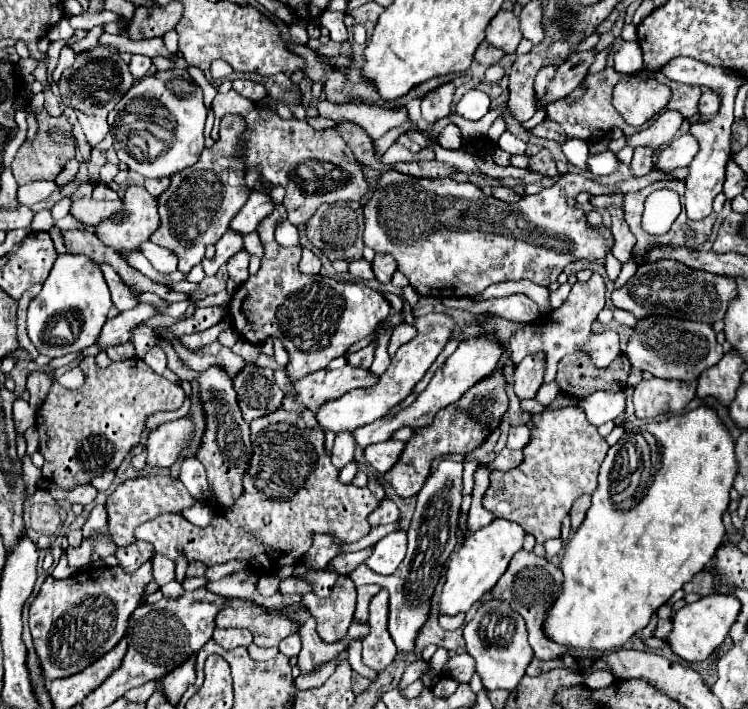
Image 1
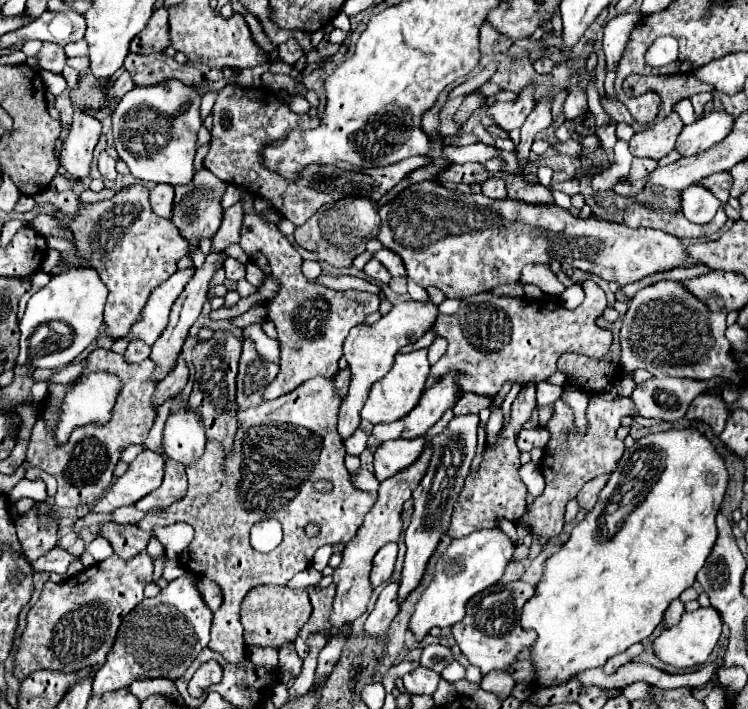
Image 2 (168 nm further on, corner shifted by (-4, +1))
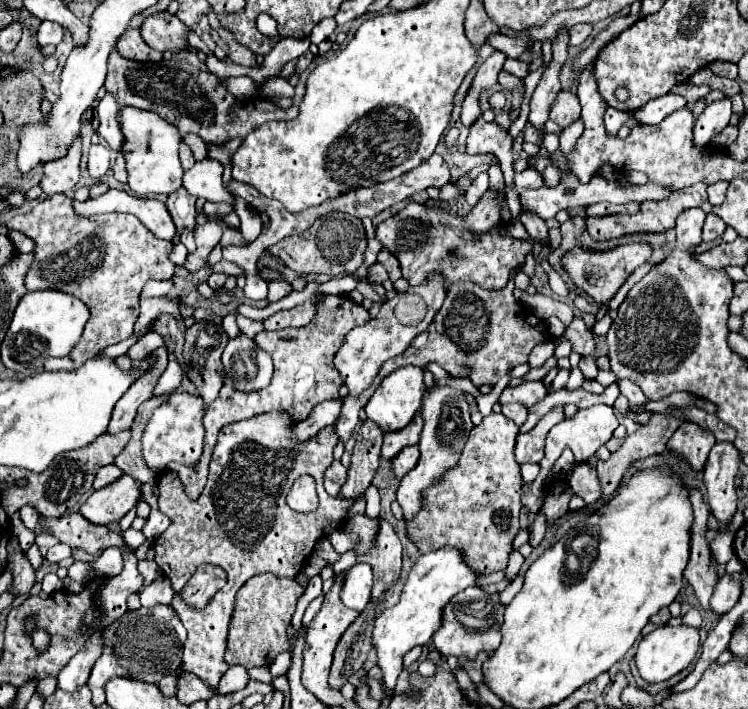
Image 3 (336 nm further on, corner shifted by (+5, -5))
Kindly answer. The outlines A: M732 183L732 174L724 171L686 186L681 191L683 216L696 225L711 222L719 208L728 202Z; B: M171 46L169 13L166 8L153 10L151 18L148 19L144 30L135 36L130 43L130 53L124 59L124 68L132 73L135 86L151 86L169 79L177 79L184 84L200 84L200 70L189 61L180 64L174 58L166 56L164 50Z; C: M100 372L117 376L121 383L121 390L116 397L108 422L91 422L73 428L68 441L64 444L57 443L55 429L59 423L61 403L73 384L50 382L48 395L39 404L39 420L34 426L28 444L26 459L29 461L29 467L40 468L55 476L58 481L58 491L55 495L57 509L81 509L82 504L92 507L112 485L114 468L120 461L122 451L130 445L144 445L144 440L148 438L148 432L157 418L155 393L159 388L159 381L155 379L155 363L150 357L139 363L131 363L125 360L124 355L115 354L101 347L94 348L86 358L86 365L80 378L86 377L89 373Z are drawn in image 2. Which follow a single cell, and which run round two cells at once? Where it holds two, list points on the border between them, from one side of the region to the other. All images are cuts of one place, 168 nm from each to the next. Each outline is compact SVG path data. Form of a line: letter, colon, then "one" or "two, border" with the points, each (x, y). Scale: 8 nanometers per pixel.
A: two, border (700, 182), (712, 192), (723, 204)
B: two, border (163, 51), (153, 51), (146, 54), (130, 52)
C: one

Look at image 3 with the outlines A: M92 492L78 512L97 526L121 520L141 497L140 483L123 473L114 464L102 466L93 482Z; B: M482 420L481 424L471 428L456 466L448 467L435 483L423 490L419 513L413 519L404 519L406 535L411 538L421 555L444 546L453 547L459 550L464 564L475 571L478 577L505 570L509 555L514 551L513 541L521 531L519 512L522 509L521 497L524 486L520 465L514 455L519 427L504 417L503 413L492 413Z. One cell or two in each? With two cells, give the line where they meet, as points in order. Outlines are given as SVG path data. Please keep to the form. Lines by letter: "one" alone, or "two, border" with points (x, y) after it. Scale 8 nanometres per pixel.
A: two, border (123, 473), (121, 477), (111, 483), (94, 490)
B: one

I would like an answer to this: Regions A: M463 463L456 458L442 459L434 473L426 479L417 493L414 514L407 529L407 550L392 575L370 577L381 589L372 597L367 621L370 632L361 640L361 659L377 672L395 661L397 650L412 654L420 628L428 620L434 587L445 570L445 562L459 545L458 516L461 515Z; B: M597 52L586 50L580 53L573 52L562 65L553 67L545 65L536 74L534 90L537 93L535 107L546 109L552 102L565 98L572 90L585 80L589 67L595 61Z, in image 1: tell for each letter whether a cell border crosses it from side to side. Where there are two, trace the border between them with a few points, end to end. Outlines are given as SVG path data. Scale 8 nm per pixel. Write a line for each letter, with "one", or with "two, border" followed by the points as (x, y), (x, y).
A: two, border (383, 589), (388, 592), (387, 631), (397, 649)
B: two, border (556, 67), (551, 81), (545, 87), (545, 93), (537, 96)

